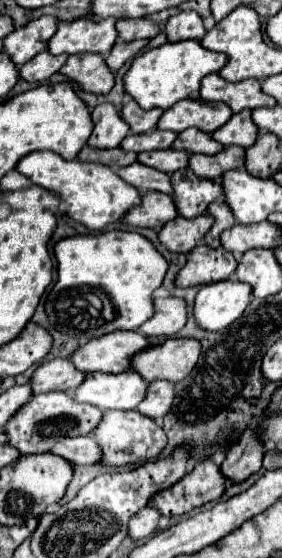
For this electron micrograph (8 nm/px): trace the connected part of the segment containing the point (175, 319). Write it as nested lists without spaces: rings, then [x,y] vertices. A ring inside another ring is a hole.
[[[156,298],[154,316],[138,332],[144,336],[174,336],[188,322],[188,304],[182,298]]]

